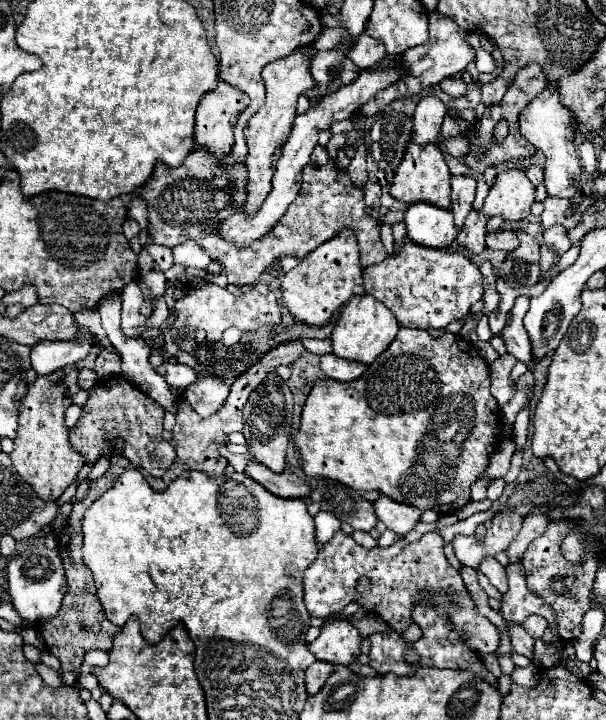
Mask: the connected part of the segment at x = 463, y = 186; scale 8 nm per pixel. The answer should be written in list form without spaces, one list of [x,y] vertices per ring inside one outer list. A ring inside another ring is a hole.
[[[456,174],[452,176],[452,210],[454,210],[454,220],[462,228],[464,218],[472,208],[474,202],[474,192],[476,192],[476,180],[472,176],[462,176]]]

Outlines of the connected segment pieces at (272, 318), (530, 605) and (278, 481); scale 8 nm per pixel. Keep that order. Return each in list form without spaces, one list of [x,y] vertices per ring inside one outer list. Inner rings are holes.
[[[258,282],[254,284],[250,290],[242,292],[242,294],[232,294],[226,288],[220,288],[216,284],[198,284],[198,286],[190,286],[186,296],[176,300],[172,314],[172,328],[166,328],[162,332],[164,336],[164,343],[162,344],[162,352],[166,352],[166,356],[175,356],[179,350],[186,350],[188,354],[196,356],[198,352],[198,344],[196,344],[196,330],[204,330],[206,332],[206,340],[208,342],[218,342],[222,338],[222,332],[230,326],[240,328],[242,332],[256,332],[262,326],[280,326],[282,318],[280,318],[280,306],[278,306],[278,298],[276,294],[264,284]],[[188,325],[188,334],[186,335],[186,342],[182,344],[174,343],[174,336],[178,333],[180,328]],[[192,338],[192,342],[190,340]]]
[[[508,564],[506,566],[508,572],[508,592],[502,598],[502,616],[506,622],[522,622],[528,616],[533,614],[544,614],[544,618],[548,620],[552,632],[554,632],[554,648],[558,652],[562,652],[566,648],[568,642],[564,642],[558,636],[558,622],[554,616],[554,608],[550,608],[550,604],[546,604],[540,596],[532,596],[532,592],[528,590],[526,582],[524,582],[524,570],[520,564]]]
[[[250,460],[244,472],[276,496],[282,496],[282,498],[308,498],[310,496],[308,482],[304,478],[298,478],[292,472],[276,474],[276,472],[270,472],[270,468],[266,468],[264,464],[258,464],[256,460]]]

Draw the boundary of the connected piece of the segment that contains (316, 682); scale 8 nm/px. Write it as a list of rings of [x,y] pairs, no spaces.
[[[316,660],[306,670],[306,690],[308,690],[308,694],[316,694],[318,688],[324,686],[324,682],[332,674],[332,670],[334,670],[334,664],[324,664],[322,660]]]

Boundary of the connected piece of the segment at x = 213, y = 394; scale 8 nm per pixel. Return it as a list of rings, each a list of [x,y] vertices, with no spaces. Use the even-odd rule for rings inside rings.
[[[198,376],[198,380],[186,388],[186,400],[202,418],[208,418],[226,402],[228,392],[230,386],[218,380],[218,376]]]

